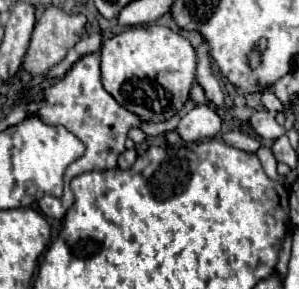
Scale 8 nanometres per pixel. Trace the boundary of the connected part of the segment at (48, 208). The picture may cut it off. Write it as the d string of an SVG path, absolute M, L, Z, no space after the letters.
M86 54L82 56L78 62L74 62L74 66L66 72L66 76L58 78L50 88L40 92L42 100L38 102L28 102L26 104L26 112L38 116L44 124L50 126L64 126L66 130L70 130L72 134L76 134L84 146L86 146L86 154L82 158L78 158L76 162L72 162L66 170L66 184L63 187L62 198L56 196L42 196L38 200L40 210L48 216L48 218L58 218L62 220L66 210L74 203L74 195L70 190L70 180L74 176L80 176L84 172L90 170L110 170L118 166L118 156L126 150L124 142L128 136L128 130L134 126L142 126L146 124L144 120L138 120L138 116L134 116L134 112L128 112L126 108L122 108L102 86L100 82L100 60L96 54Z

